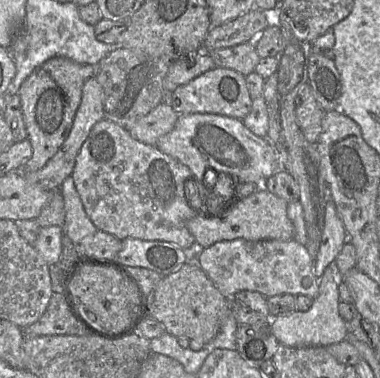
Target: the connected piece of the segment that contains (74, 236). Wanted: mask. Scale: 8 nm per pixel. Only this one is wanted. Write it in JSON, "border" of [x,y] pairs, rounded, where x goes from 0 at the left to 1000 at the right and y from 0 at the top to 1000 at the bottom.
{"border":[[[187,463],[166,479],[155,503],[166,516],[171,548],[171,587],[163,606],[200,648],[226,624],[253,616],[255,603],[221,556]]]}

